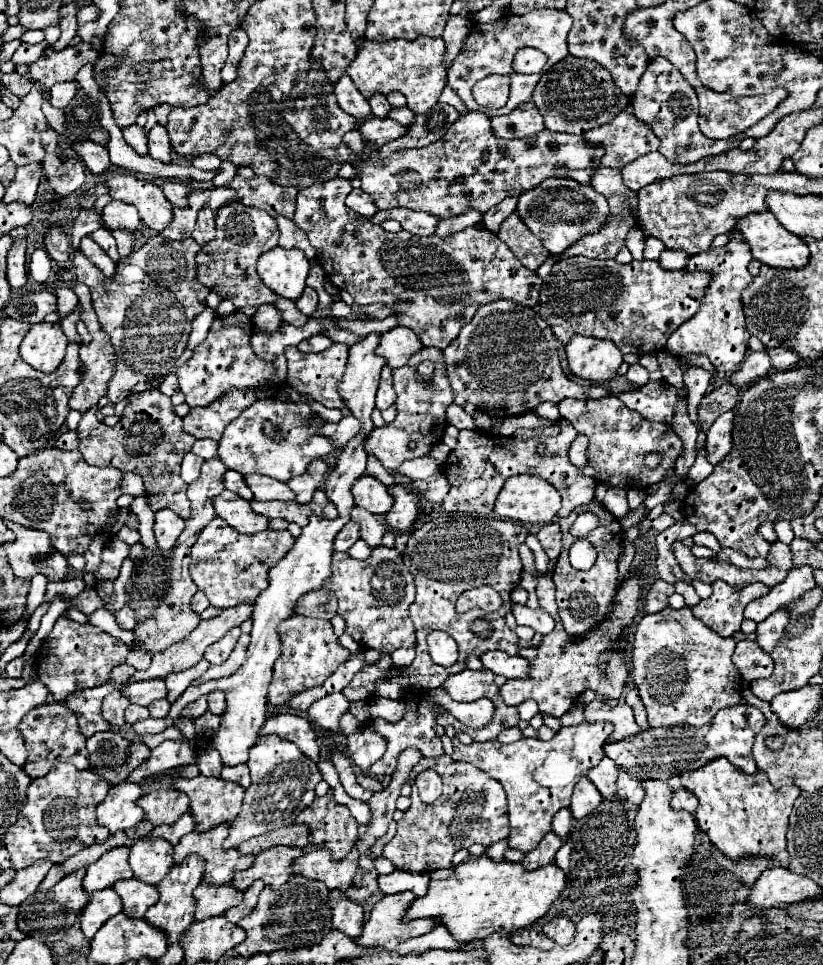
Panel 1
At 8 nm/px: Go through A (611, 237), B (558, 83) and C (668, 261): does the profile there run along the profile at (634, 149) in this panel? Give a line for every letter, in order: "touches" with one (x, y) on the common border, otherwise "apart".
A: touches (609, 167)
B: touches (606, 123)
C: apart

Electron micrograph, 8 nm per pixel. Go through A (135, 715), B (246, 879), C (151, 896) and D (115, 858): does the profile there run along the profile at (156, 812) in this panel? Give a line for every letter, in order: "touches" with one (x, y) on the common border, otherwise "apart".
A: apart
B: apart
C: apart
D: apart

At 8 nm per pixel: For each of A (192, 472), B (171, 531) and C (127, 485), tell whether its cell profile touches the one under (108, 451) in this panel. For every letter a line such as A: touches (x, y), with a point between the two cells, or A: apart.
A: touches (180, 469)
B: touches (171, 510)
C: touches (141, 478)

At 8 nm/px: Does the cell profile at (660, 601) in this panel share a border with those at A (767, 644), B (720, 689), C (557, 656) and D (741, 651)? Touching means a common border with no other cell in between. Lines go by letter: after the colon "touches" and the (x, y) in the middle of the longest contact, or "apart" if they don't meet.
A: apart
B: touches (656, 612)
C: touches (643, 599)
D: apart

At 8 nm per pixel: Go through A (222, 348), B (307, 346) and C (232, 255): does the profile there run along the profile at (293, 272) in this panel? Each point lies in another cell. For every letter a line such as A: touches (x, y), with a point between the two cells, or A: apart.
A: apart
B: apart
C: touches (259, 275)

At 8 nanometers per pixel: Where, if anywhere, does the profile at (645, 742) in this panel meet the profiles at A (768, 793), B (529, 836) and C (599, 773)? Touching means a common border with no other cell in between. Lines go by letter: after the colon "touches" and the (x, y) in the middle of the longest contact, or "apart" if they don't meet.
A: touches (727, 760)
B: touches (603, 749)
C: touches (612, 761)

